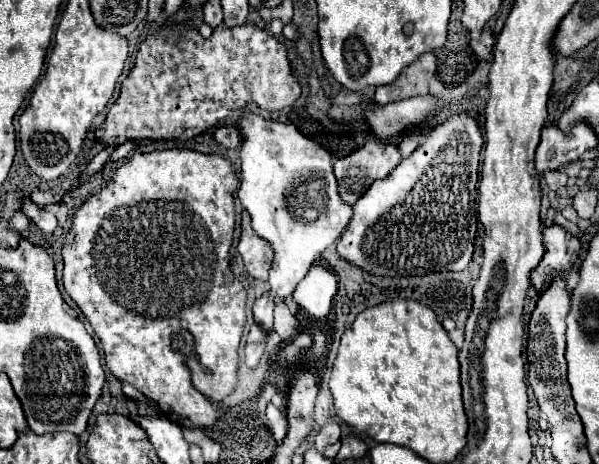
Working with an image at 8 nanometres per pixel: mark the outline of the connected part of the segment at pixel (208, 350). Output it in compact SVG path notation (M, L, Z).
M166 149L166 151L152 151L152 153L134 153L128 161L122 163L122 167L114 173L112 181L98 191L96 195L92 195L90 199L86 199L74 213L72 219L72 227L64 239L64 247L62 247L62 257L64 257L64 289L66 293L74 299L74 303L82 309L82 313L86 315L86 319L90 321L94 333L100 337L102 347L104 347L104 355L106 355L106 365L112 371L112 375L120 381L128 381L132 383L144 397L152 399L160 411L174 421L180 427L186 429L206 429L212 427L217 419L217 411L211 401L204 397L190 381L190 369L186 367L184 359L180 353L174 353L170 347L172 335L180 333L182 329L190 331L194 335L194 349L198 353L200 363L210 369L210 371L228 371L228 375L214 375L214 389L216 393L222 397L230 395L234 385L237 383L238 375L238 345L240 345L240 337L242 337L242 329L246 323L246 291L240 285L240 281L232 275L230 271L230 245L232 245L232 233L234 233L234 191L238 187L238 173L232 169L232 165L218 157L218 155L202 155L190 149Z

